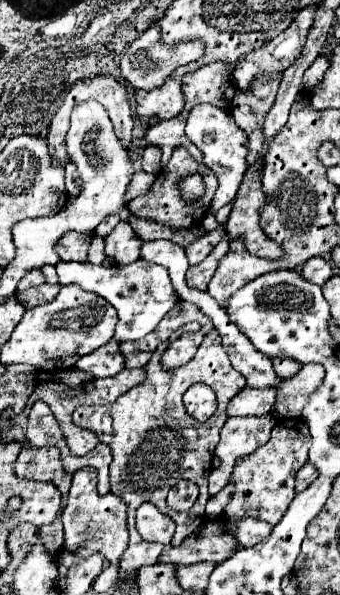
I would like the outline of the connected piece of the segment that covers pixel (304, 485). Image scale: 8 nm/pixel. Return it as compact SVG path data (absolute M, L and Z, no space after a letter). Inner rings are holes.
M306 463L306 465L296 473L296 491L300 493L300 491L308 489L316 479L318 479L316 467L312 467L312 463Z

